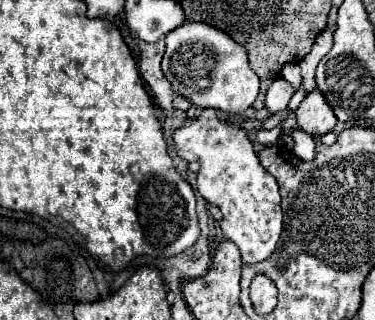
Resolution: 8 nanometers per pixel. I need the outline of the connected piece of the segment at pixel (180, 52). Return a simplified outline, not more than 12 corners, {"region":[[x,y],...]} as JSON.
{"region":[[187,23],[163,73],[197,107],[243,113],[259,93],[247,51]]}

